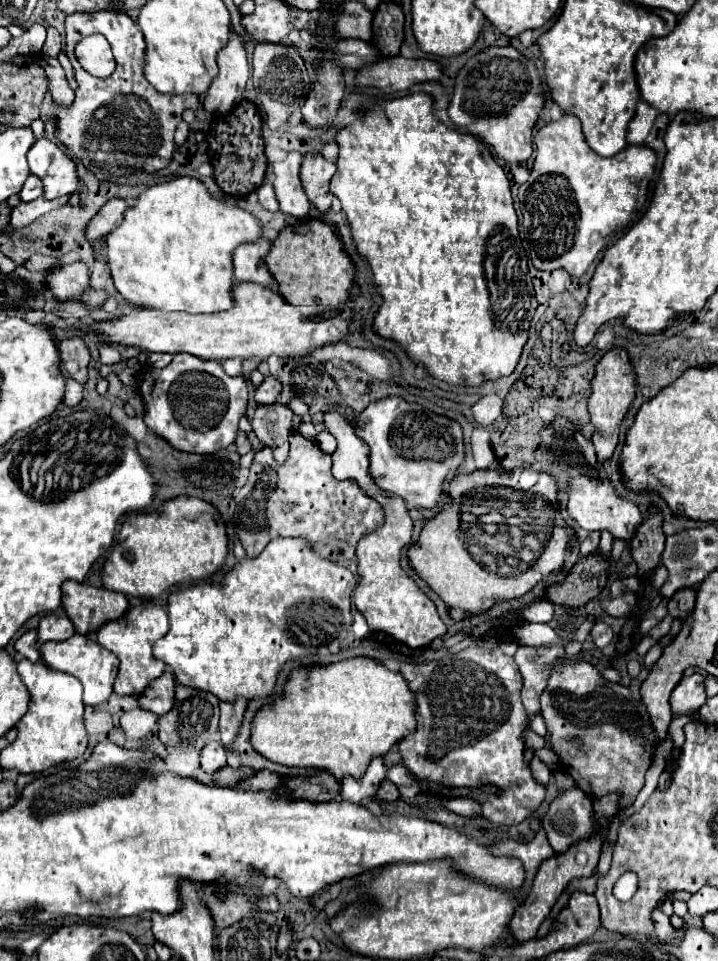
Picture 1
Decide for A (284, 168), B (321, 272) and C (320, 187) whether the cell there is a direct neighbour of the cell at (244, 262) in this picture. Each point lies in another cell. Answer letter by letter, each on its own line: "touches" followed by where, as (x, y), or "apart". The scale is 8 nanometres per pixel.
A: apart
B: touches (268, 269)
C: apart

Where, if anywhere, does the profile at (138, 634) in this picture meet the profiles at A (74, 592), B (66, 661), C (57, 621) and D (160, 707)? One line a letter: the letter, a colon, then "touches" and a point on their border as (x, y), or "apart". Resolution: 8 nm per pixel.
A: touches (111, 619)
B: touches (116, 657)
C: apart
D: touches (152, 681)

